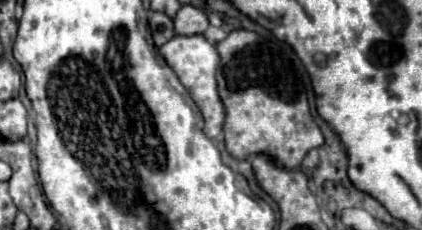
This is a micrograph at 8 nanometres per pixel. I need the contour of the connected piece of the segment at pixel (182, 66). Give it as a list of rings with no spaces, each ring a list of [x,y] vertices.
[[[176,35],[172,37],[166,45],[160,47],[160,53],[164,55],[166,63],[176,71],[178,79],[198,105],[198,109],[204,115],[204,133],[214,139],[220,135],[224,119],[226,119],[226,109],[222,105],[222,99],[218,97],[218,83],[216,83],[216,69],[218,69],[218,51],[216,45],[212,45],[204,35]]]

